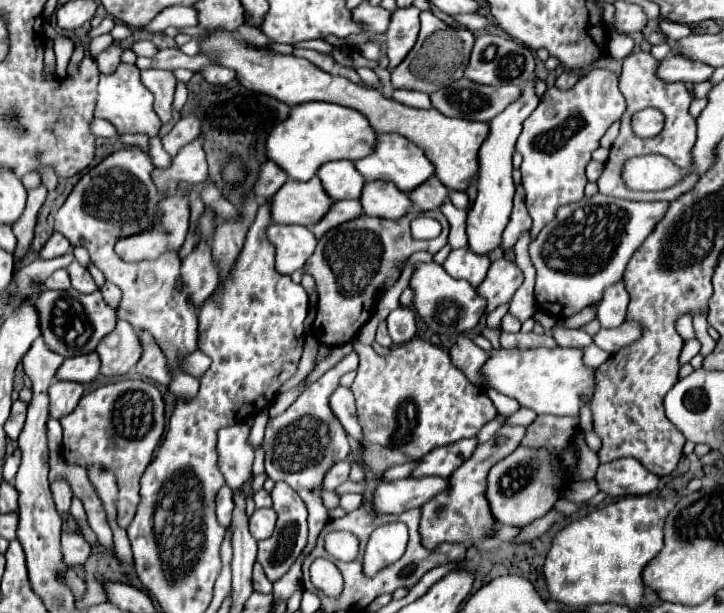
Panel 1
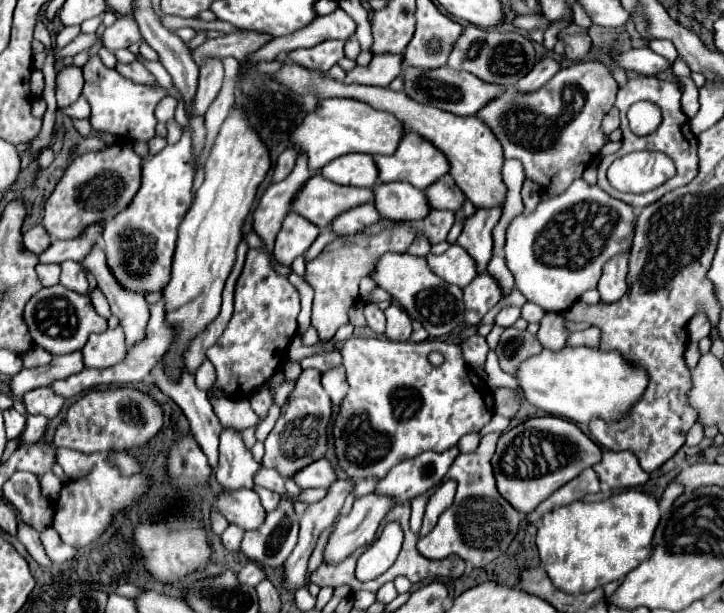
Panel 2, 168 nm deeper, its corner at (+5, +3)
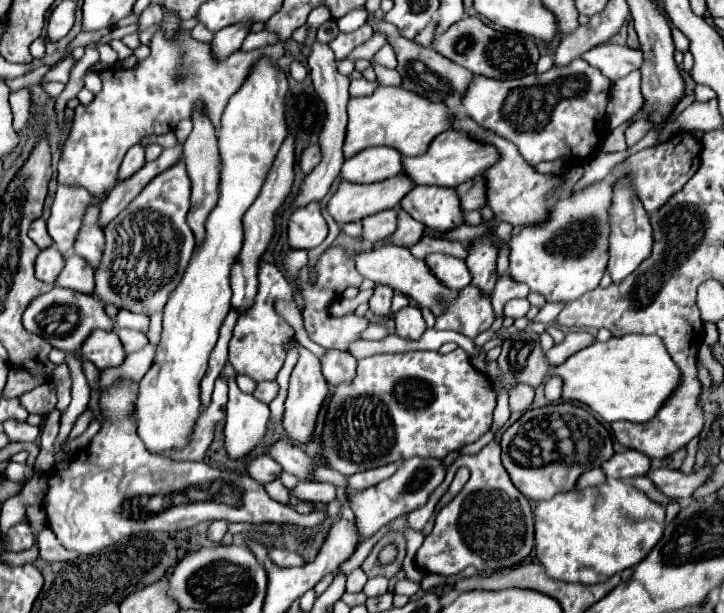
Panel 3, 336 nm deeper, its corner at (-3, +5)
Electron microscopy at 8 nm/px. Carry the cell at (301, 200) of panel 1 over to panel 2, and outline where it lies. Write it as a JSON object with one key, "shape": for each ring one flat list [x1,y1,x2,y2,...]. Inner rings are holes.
{"shape":[[314,175,294,199,292,211,308,217,318,227,330,225,338,215,350,211,362,203,374,201,372,189,336,185,322,175]]}

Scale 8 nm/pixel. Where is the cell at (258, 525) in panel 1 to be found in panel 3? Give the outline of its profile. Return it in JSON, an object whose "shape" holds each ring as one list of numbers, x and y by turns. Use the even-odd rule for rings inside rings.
{"shape":[[118,383,100,393,100,409,102,409,102,429,92,439,86,451,80,451,72,461,70,467,64,471,50,473,48,481,48,493,44,497,44,511,48,515,48,527,56,533,60,543,66,549,74,549,80,555,90,555,94,551,100,551,108,545,118,543,120,539,140,533,140,531,178,531,178,529,190,529,202,521,214,521,224,519,228,523,292,523,298,527,314,527,322,523,328,515,326,513,308,513,300,515,292,507,284,507,278,501,270,499,264,485,248,475,230,475,224,469,214,469,204,461,172,461,162,455,152,455,148,449,144,449,144,443,140,441,136,433,136,423,132,419,134,403,136,403,138,383],[188,487,200,487,210,491,210,499,206,501,190,501,186,505,172,505,160,513,146,513,146,499,154,495,172,495,182,493]]}

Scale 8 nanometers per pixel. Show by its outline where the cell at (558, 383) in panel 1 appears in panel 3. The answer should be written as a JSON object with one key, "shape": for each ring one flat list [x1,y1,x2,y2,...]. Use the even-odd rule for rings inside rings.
{"shape":[[654,335,612,337,606,343,594,341,590,347,574,353,562,365,552,367,554,377,562,379,562,401,580,401,604,421,648,421,656,415,664,399,674,391,680,371],[648,417,648,419,616,419]]}

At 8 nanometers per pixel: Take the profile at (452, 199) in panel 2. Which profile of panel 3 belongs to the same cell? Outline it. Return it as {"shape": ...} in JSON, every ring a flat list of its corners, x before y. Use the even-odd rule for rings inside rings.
{"shape":[[474,177,472,181,464,181,464,185,456,187,456,195,460,197,462,211,474,211,486,205,486,185,484,177]]}

